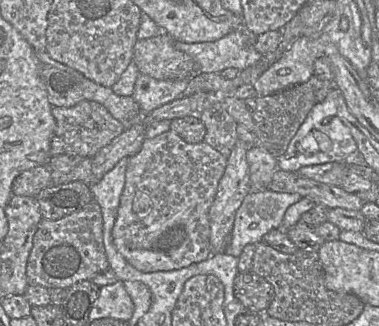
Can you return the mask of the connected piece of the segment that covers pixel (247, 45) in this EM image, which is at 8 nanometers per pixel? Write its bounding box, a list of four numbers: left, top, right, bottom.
[174,22,263,73]

